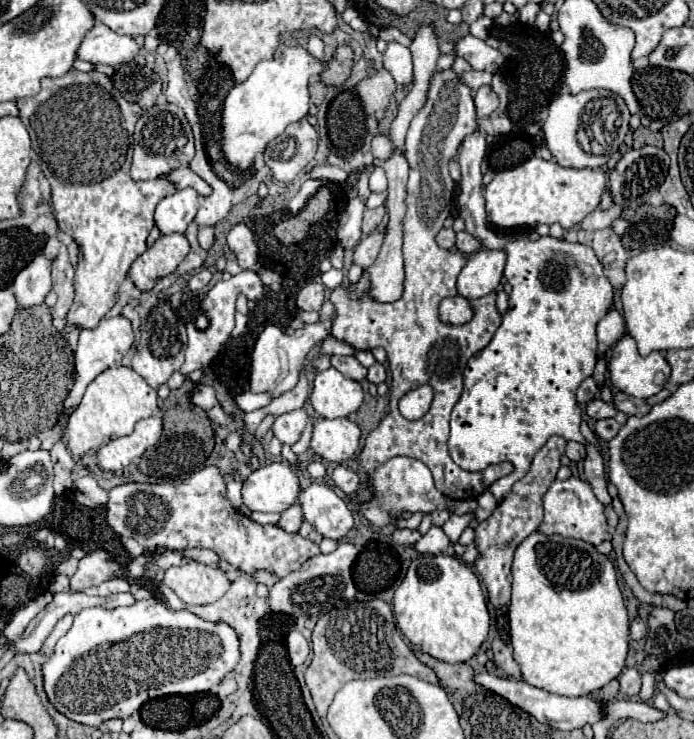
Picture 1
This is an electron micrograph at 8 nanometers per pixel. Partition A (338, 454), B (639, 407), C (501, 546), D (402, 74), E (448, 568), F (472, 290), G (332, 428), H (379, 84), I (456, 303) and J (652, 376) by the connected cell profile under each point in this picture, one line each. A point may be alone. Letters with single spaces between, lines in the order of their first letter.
A G
B
C
D
E
F
H
I
J

